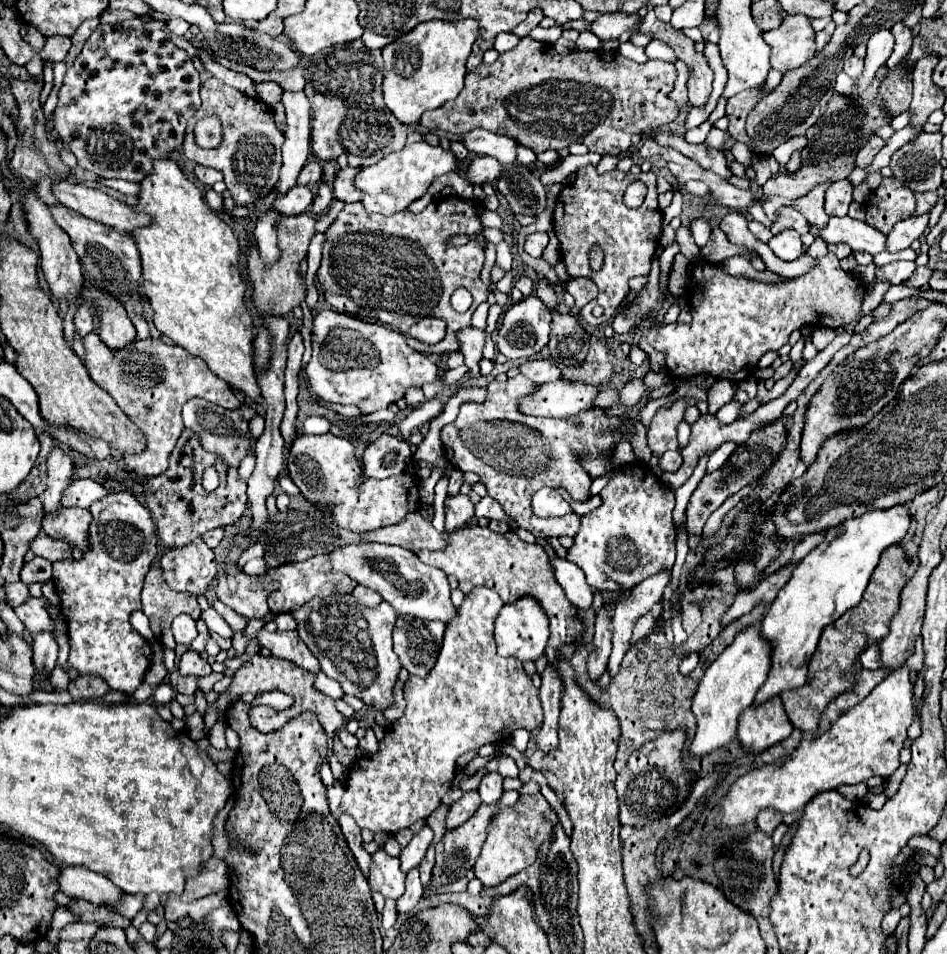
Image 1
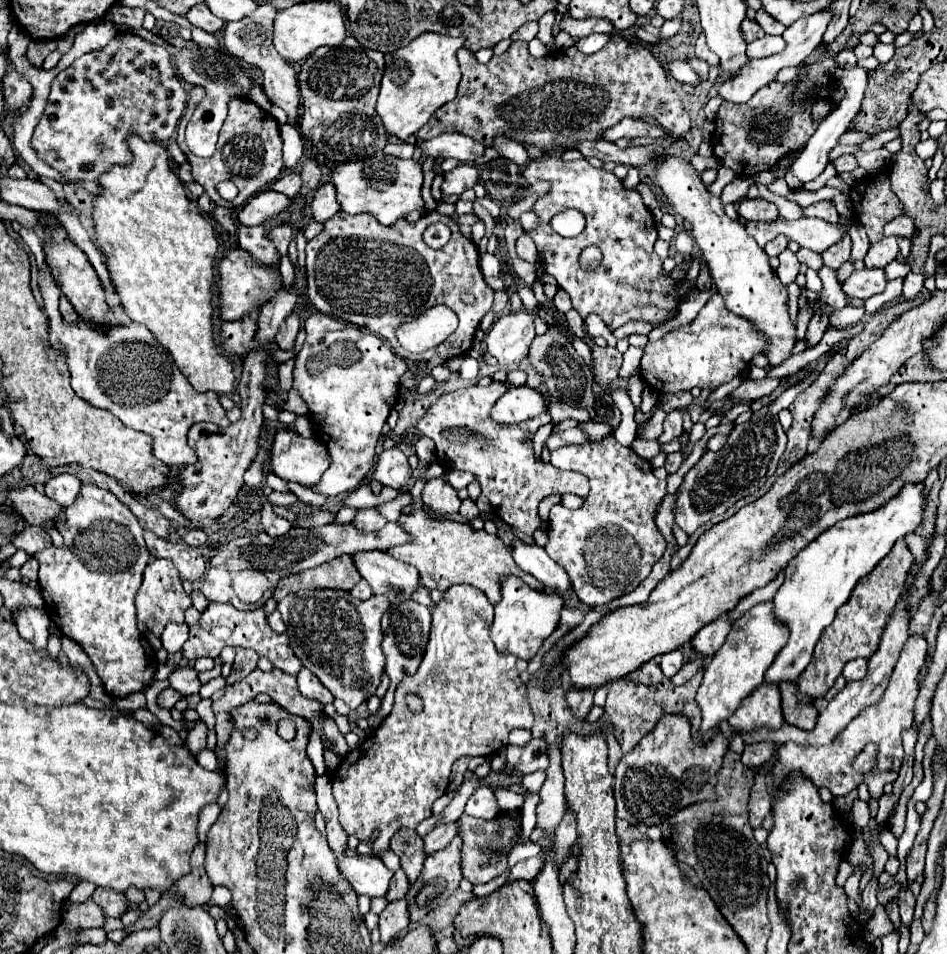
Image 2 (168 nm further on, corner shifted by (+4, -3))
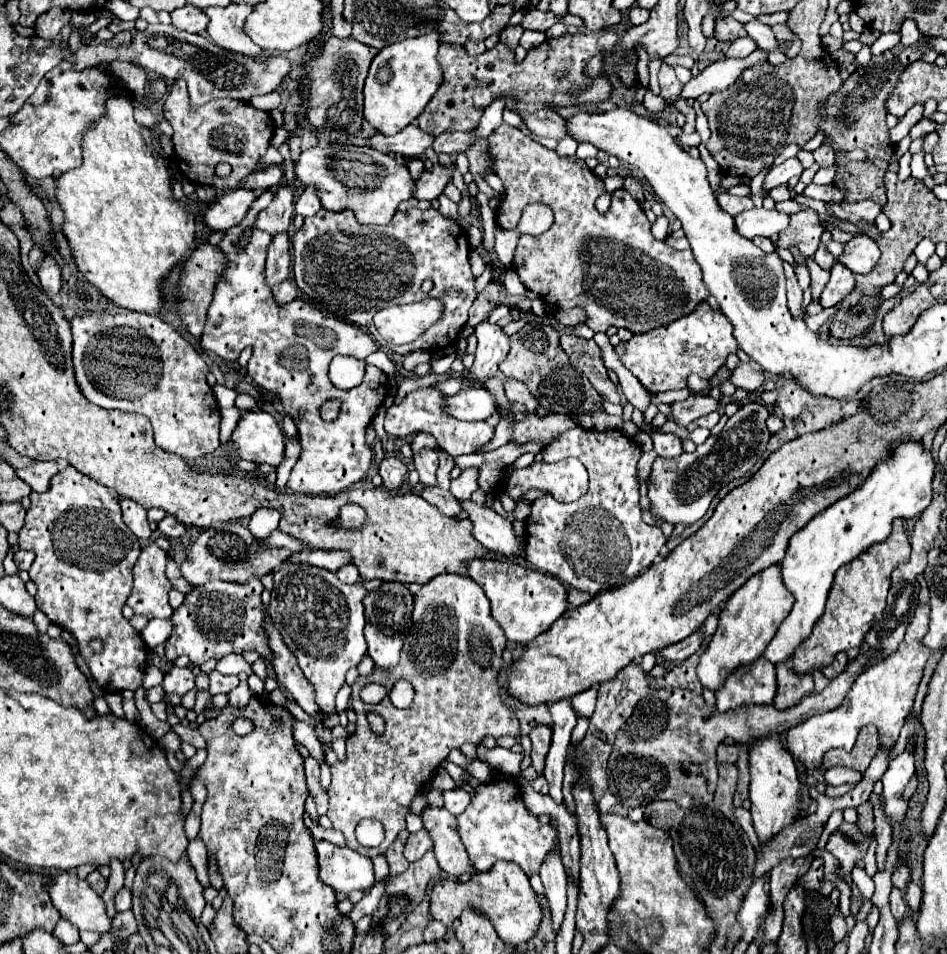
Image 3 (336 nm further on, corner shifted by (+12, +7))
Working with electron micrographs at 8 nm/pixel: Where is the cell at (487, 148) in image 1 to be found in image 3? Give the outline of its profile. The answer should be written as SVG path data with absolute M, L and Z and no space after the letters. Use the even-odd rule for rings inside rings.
M406 127L404 131L386 137L386 135L370 135L366 139L366 147L378 149L380 153L386 155L402 155L402 157L420 157L424 155L424 149L428 149L432 145L434 137L432 135L424 135L424 131L420 131L420 127Z

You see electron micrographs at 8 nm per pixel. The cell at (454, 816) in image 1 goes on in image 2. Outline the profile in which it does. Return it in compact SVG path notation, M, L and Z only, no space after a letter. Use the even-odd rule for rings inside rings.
M440 823L436 825L426 837L424 837L424 851L426 855L430 853L436 853L440 849L444 849L458 833L458 823Z

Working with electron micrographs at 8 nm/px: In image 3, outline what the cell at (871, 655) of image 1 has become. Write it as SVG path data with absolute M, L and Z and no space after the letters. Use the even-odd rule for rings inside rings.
M840 653L830 665L826 665L826 667L822 669L822 673L824 673L828 679L834 679L834 677L838 677L838 675L844 671L846 661L848 661L848 655L846 655L846 653Z

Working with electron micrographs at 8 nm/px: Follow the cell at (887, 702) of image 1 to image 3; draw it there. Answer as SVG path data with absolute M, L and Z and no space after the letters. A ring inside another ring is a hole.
M920 603L914 611L912 621L906 627L904 641L898 645L898 649L876 663L874 667L866 669L848 691L848 697L842 701L840 707L828 713L814 715L812 719L806 719L798 727L792 727L786 737L788 751L802 761L806 769L818 769L822 763L822 757L832 747L852 747L856 741L858 731L874 723L880 733L880 743L884 747L892 747L898 739L898 733L904 725L904 719L912 711L912 703L918 691L918 683L922 679L922 671L926 665L926 659L930 655L928 647L922 643L926 631L928 631L928 619L930 619L930 607Z

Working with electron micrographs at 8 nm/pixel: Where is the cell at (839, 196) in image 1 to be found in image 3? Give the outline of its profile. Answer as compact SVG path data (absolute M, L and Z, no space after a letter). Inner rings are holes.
M804 209L790 217L790 227L778 235L774 243L776 249L790 249L796 247L800 255L810 257L816 253L820 237L824 229L820 227L820 217L814 209Z

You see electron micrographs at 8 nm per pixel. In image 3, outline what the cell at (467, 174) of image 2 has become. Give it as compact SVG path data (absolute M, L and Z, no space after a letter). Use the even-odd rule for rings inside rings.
M434 165L426 169L416 181L414 181L414 197L416 199L438 199L446 183L452 179L452 169L454 167L442 167Z

